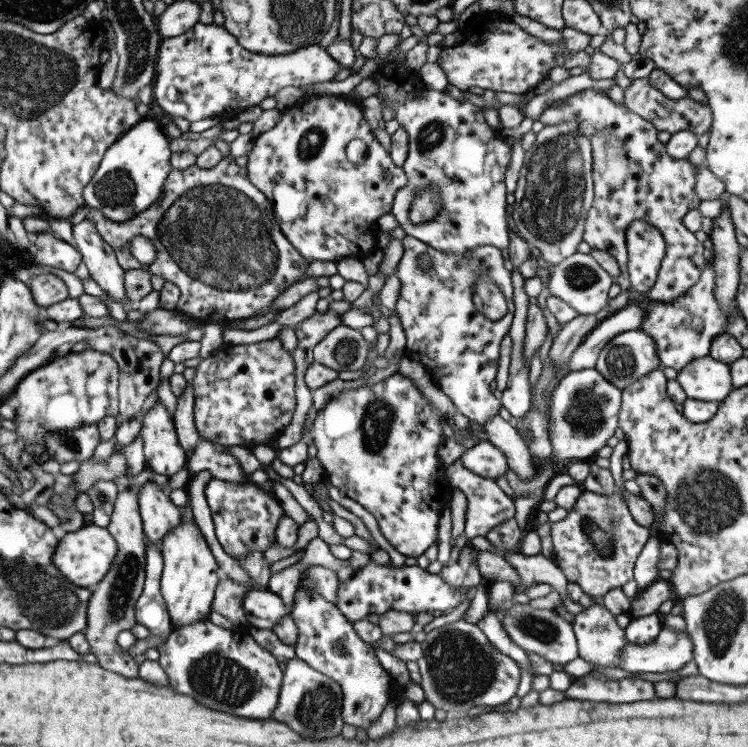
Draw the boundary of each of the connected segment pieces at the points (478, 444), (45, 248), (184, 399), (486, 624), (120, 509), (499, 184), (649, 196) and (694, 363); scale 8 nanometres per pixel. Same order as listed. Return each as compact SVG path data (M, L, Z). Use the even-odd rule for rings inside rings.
M481 437L476 438L474 446L465 449L463 454L459 456L460 464L468 472L480 477L496 480L497 477L503 476L508 469L505 458L492 445Z
M49 230L35 233L33 244L37 248L31 261L33 263L45 264L73 273L79 262L82 262L79 252L73 245L55 238Z
M190 384L183 389L183 393L177 398L175 412L173 412L172 424L179 446L183 448L185 455L193 451L200 436L196 432L193 419L193 394Z
M487 610L487 613L483 613L483 619L477 621L476 625L486 636L486 639L500 653L503 653L511 660L514 660L520 670L526 671L531 677L536 676L527 659L528 653L523 649L520 649L513 641L511 641L511 639L509 639L509 637L507 637L505 631L503 631L501 621L497 619L496 613Z
M124 488L116 494L106 530L115 539L117 552L107 574L91 588L91 596L87 600L85 614L87 624L83 636L89 643L90 659L100 668L119 676L133 678L138 677L138 666L125 649L115 644L115 639L118 632L130 629L137 623L134 616L135 601L144 583L145 537L138 513L137 491Z
M395 58L379 64L367 76L378 86L380 104L392 111L392 118L408 136L408 152L401 166L407 182L395 193L389 212L407 235L439 251L461 255L479 246L507 248L507 190L503 176L510 162L509 144L498 134L498 129L487 125L483 108L455 100L445 91L425 89L418 72L407 70L403 61L404 58ZM428 185L441 200L439 211L433 219L413 224L408 219L409 206Z
M585 88L581 92L575 92L567 98L551 102L538 116L543 126L561 123L561 121L577 121L577 131L585 137L589 137L591 149L591 174L592 174L592 203L583 220L582 240L587 242L591 249L603 250L611 258L615 259L619 268L619 275L612 278L612 283L617 284L620 290L629 293L629 303L641 303L643 297L664 303L686 292L699 278L701 269L705 263L703 258L703 246L695 238L694 233L689 232L683 226L682 218L691 209L697 209L700 200L695 193L695 174L697 166L687 159L673 159L665 151L665 143L657 141L655 137L658 130L650 122L643 120L634 112L627 110L622 102L615 104L606 92L597 92L591 88ZM643 220L659 229L661 237L665 241L665 254L660 262L653 286L645 292L638 294L631 289L627 272L627 250L625 248L625 229L631 221Z
M709 355L691 360L676 372L686 398L719 404L732 390L729 366Z

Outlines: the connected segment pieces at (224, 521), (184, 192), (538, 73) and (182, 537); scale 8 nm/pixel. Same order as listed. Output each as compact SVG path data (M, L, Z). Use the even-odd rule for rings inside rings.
M211 477L203 492L213 520L215 537L226 554L235 558L253 549L263 552L267 547L273 546L275 526L285 512L270 491L264 491L252 483L239 486Z
M225 156L209 169L195 164L183 170L171 168L157 200L125 222L113 222L94 208L85 216L113 249L117 264L124 271L141 269L150 275L161 276L180 290L176 310L202 323L221 323L223 326L255 316L281 295L284 288L303 278L303 271L309 265L281 234L269 200L250 184L246 167L239 167L233 160L233 157ZM133 236L145 236L151 242L155 252L150 258L134 257L130 253L129 242Z
M491 20L479 40L467 38L461 44L442 47L436 63L443 70L447 82L461 91L482 88L523 95L547 78L548 70L557 65L553 61L553 53L560 54L560 47L545 45L513 22Z
M192 520L189 523L180 522L163 538L160 553L162 571L159 590L169 614L171 626L177 629L207 619L220 572L207 543L204 542Z

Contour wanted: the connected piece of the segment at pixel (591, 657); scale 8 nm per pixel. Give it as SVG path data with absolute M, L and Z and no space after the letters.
M600 603L583 608L577 613L571 626L576 638L579 658L589 662L592 668L619 668L619 654L623 650L626 642L624 629L617 626L615 617L607 608L603 608Z

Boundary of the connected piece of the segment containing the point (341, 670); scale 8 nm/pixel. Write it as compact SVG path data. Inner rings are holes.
M297 582L289 614L297 631L295 657L338 684L342 694L341 720L345 724L367 730L369 724L379 718L381 710L389 700L401 699L405 685L395 684L393 677L381 667L373 647L357 636L352 623L333 603L323 599L317 592L307 593Z

